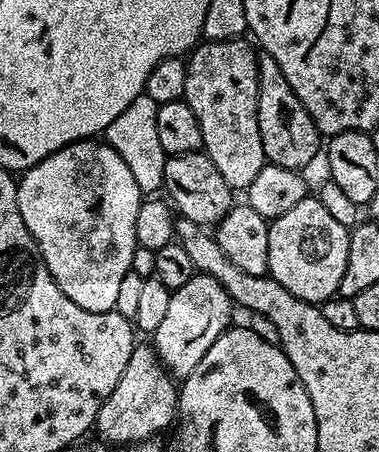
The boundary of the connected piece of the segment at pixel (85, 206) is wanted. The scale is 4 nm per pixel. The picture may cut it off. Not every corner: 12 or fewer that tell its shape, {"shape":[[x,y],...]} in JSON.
{"shape":[[104,140],[23,171],[18,212],[54,284],[116,309],[142,201]]}

